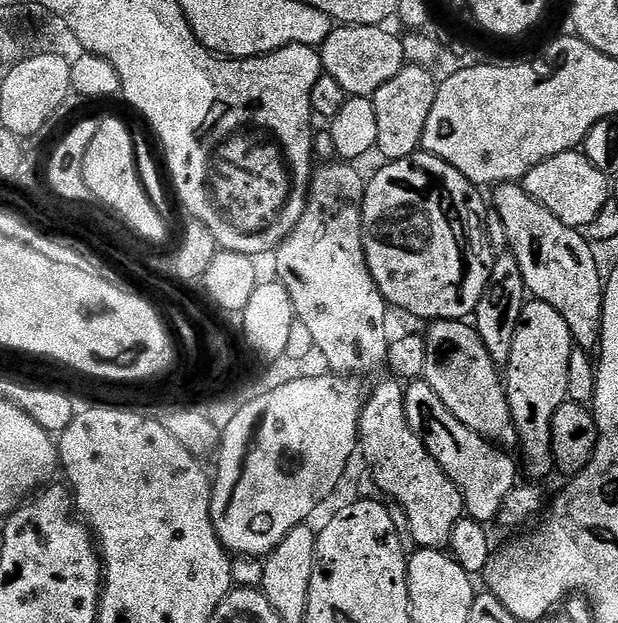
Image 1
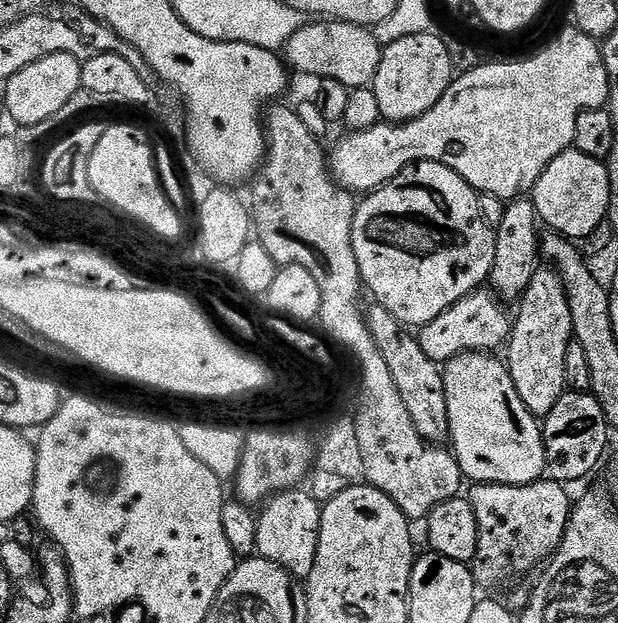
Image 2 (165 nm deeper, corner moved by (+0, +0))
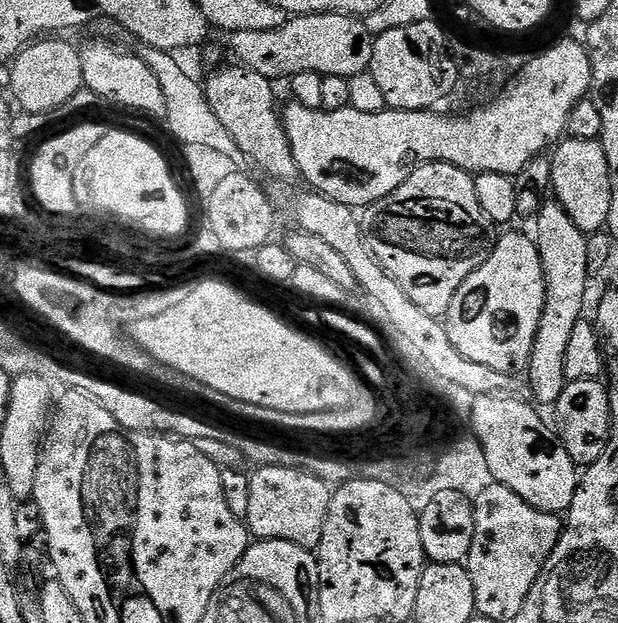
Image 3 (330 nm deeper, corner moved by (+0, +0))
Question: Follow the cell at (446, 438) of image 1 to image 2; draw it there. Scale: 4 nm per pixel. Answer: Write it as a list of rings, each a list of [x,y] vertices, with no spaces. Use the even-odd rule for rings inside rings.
[[[371,305],[367,309],[365,320],[386,366],[390,369],[391,378],[398,386],[398,394],[402,394],[402,402],[406,402],[406,410],[414,421],[418,434],[430,444],[443,445],[449,435],[446,390],[441,365],[426,358],[426,350],[422,350],[419,339],[411,331],[405,330],[383,305]]]

